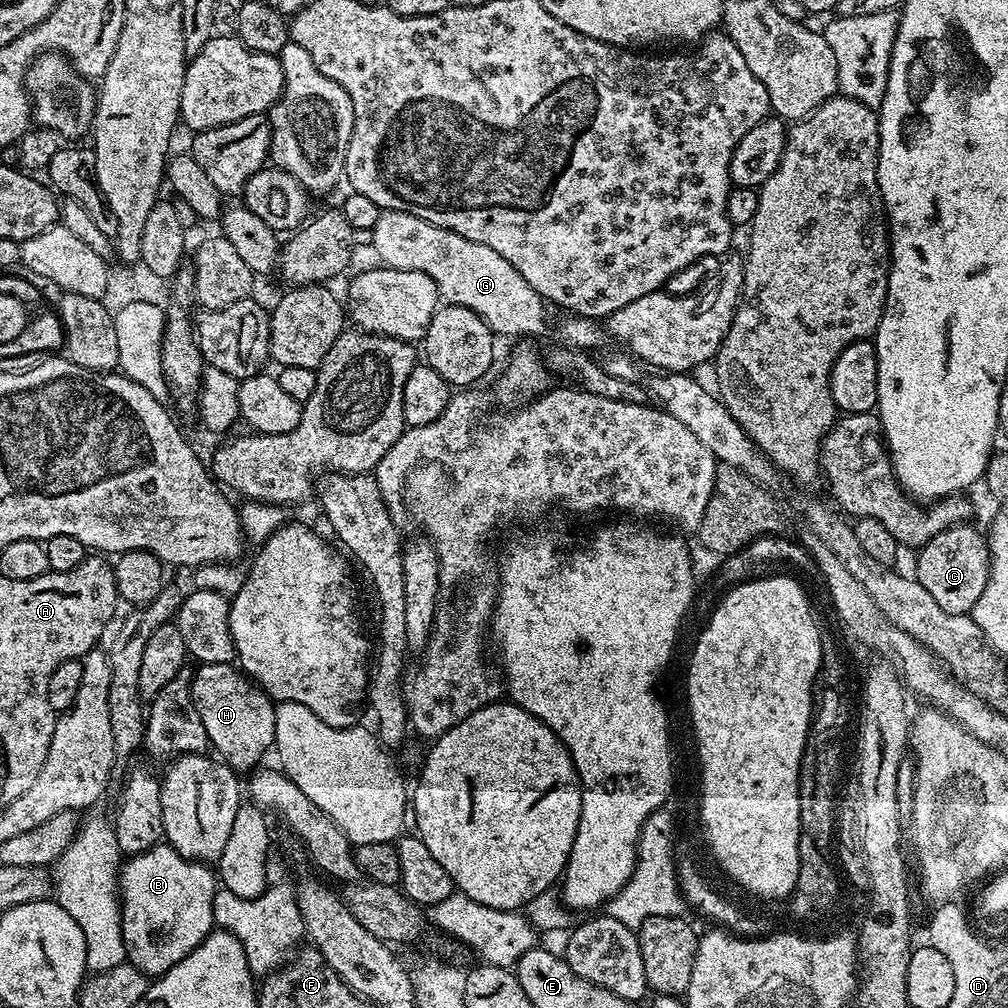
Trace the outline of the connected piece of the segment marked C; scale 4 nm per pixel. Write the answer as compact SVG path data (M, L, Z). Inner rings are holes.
M965 522L942 530L918 552L920 557L916 560L915 579L926 586L930 598L934 598L934 602L938 602L946 614L969 615L978 598L982 598L982 590L986 590L986 582L990 578L992 559L985 533L970 525Z

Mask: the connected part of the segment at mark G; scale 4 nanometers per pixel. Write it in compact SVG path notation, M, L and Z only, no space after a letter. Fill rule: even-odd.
M381 211L378 222L370 233L372 244L380 255L381 265L398 270L418 270L422 274L430 274L440 291L441 301L458 306L466 306L466 310L474 310L488 325L497 337L516 336L515 338L535 338L544 328L544 308L546 302L502 254L490 250L490 246L482 246L482 242L470 242L470 238L462 238L462 234L454 234L454 230L446 230L442 226L434 226L422 218L409 212Z

